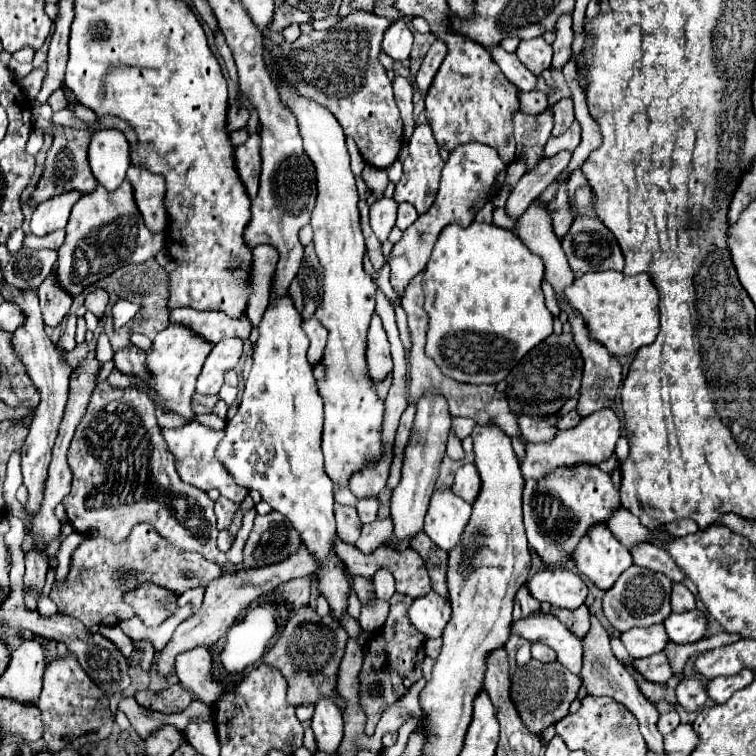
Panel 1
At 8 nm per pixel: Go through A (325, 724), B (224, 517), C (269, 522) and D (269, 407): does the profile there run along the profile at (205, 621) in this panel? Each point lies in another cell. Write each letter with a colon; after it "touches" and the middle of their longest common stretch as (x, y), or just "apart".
A: apart
B: apart
C: touches (276, 563)
D: touches (312, 556)

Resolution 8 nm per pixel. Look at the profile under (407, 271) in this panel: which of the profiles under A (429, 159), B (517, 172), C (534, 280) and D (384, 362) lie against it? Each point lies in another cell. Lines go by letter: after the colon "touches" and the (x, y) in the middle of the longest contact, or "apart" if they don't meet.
A: touches (436, 193)
B: touches (505, 177)
C: touches (438, 237)
D: apart

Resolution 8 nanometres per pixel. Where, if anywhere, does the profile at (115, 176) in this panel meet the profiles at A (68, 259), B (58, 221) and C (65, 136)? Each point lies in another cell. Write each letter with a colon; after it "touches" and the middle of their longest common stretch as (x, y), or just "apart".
A: touches (113, 190)
B: apart
C: touches (88, 161)

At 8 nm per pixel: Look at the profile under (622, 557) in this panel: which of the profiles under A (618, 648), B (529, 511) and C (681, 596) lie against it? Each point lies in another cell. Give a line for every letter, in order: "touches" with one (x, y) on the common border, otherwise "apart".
A: apart
B: touches (585, 534)
C: apart

